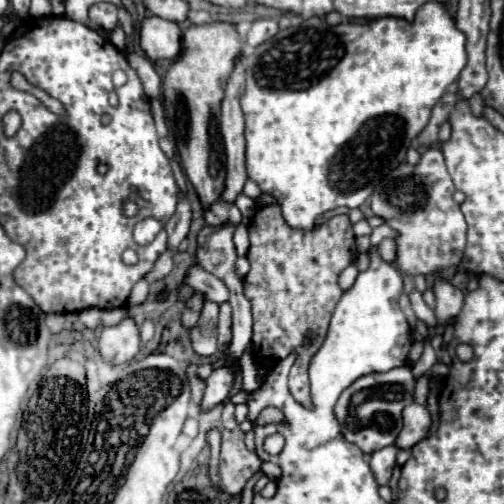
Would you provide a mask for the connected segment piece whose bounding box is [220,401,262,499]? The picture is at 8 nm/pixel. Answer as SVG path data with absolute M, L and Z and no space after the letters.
M224 403L222 411L222 453L220 479L230 499L242 495L244 485L260 471L262 461L244 447L244 431L234 417L234 403Z

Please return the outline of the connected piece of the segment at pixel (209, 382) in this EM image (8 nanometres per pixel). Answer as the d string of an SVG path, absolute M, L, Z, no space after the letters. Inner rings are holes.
M232 367L214 369L212 375L206 379L206 393L202 399L202 409L212 409L224 399L228 399L234 387L234 379L236 379L236 373Z

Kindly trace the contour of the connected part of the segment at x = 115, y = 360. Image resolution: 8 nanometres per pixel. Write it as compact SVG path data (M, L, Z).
M124 305L122 311L124 319L118 325L102 327L100 333L100 353L110 365L122 365L140 351L140 325L130 315L128 305Z

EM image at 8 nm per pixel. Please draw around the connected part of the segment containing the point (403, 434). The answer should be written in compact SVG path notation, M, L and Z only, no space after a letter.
M408 405L404 409L404 429L400 431L396 445L400 449L410 449L414 447L418 441L422 441L432 427L432 415L428 411L428 407L424 405Z

